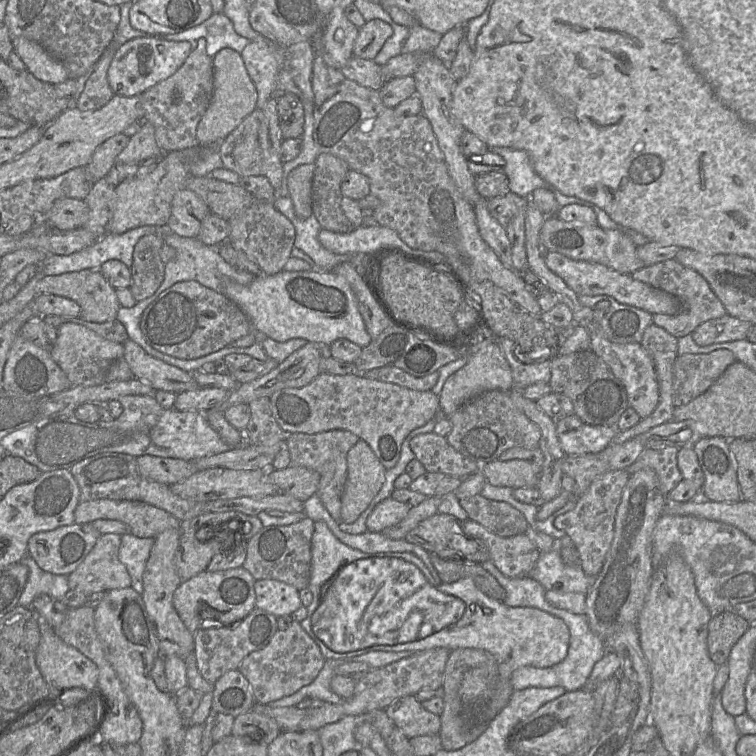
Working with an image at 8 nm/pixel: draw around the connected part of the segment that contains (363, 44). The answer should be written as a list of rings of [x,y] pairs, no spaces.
[[[381,19],[366,22],[359,29],[353,47],[353,55],[362,59],[374,60],[392,34],[392,26]]]

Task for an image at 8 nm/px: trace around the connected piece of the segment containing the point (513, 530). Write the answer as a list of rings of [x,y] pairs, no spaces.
[[[481,494],[460,498],[459,503],[471,519],[501,537],[526,534],[529,524],[516,508],[503,501],[490,500]]]

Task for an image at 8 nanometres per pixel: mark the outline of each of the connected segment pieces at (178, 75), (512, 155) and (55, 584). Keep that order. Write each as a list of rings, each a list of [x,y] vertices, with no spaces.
[[[201,38],[198,47],[173,75],[140,95],[142,120],[153,125],[156,143],[164,153],[198,145],[197,126],[209,106],[213,88],[212,58],[206,52],[205,39]]]
[[[493,147],[489,150],[505,160],[504,173],[508,177],[511,193],[530,199],[534,190],[552,188],[535,172],[532,160],[526,151],[506,147]]]
[[[29,555],[23,557],[19,563],[27,566],[29,573],[18,605],[30,607],[36,596],[40,594],[62,600],[69,591],[68,575],[55,575],[42,570]]]

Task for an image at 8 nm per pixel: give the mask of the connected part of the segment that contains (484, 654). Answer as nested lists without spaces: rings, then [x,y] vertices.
[[[475,648],[452,650],[446,663],[440,690],[445,702],[440,715],[439,736],[442,748],[447,751],[459,750],[478,739],[506,707],[514,691],[510,678],[501,676],[497,660],[489,652]]]

